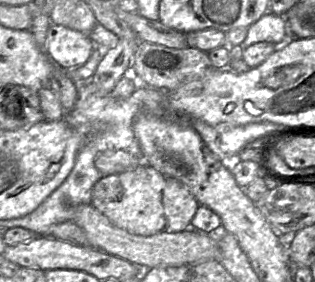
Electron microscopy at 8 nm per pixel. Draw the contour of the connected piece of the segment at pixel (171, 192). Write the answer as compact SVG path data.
M167 178L162 195L166 229L179 232L191 228L191 221L200 204L190 189L175 178Z

